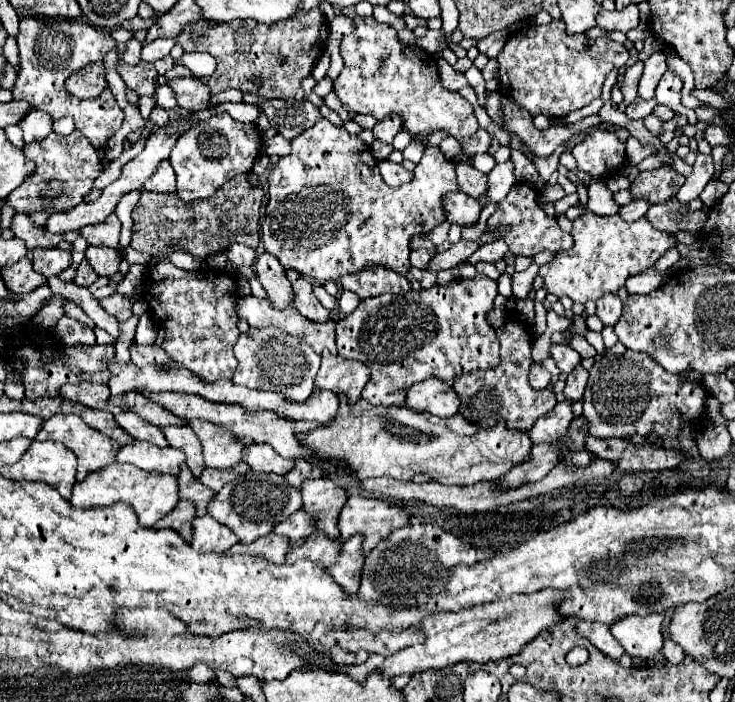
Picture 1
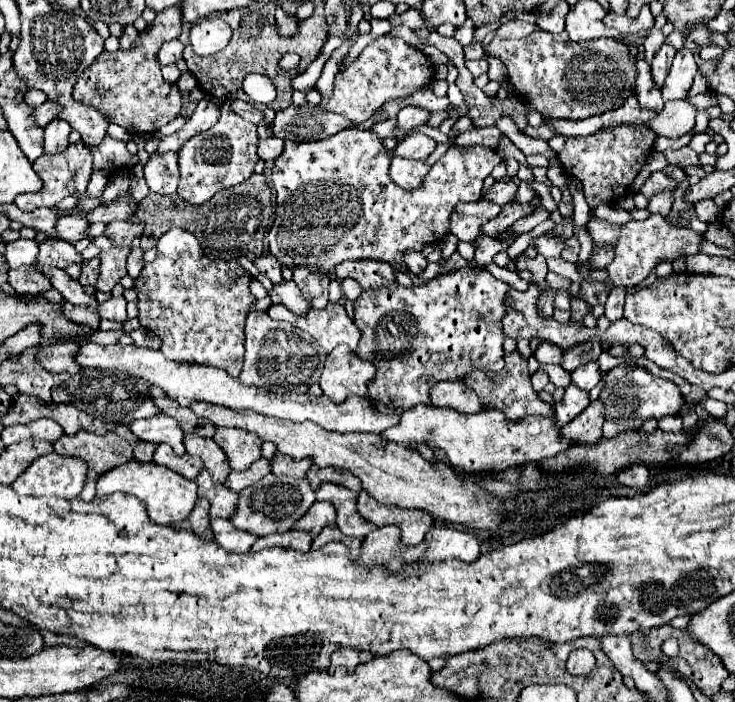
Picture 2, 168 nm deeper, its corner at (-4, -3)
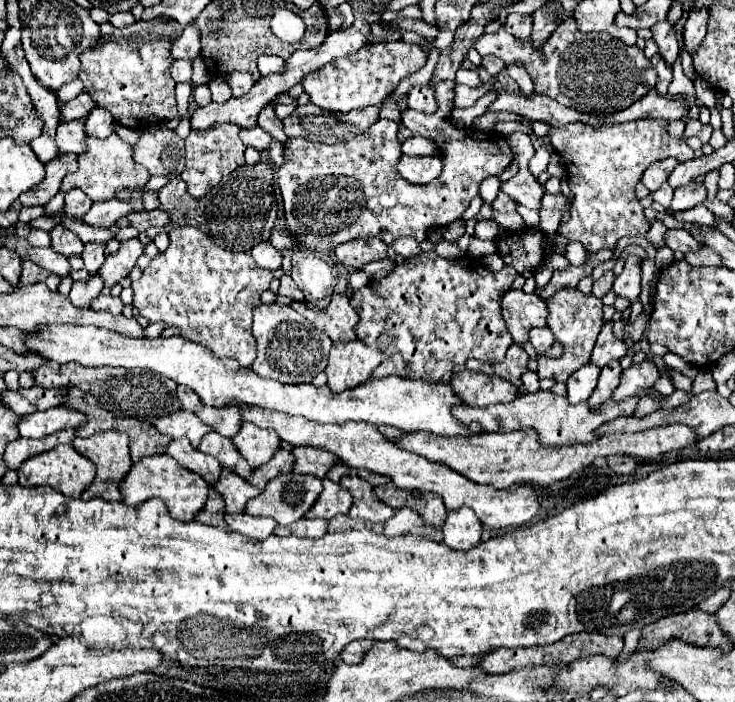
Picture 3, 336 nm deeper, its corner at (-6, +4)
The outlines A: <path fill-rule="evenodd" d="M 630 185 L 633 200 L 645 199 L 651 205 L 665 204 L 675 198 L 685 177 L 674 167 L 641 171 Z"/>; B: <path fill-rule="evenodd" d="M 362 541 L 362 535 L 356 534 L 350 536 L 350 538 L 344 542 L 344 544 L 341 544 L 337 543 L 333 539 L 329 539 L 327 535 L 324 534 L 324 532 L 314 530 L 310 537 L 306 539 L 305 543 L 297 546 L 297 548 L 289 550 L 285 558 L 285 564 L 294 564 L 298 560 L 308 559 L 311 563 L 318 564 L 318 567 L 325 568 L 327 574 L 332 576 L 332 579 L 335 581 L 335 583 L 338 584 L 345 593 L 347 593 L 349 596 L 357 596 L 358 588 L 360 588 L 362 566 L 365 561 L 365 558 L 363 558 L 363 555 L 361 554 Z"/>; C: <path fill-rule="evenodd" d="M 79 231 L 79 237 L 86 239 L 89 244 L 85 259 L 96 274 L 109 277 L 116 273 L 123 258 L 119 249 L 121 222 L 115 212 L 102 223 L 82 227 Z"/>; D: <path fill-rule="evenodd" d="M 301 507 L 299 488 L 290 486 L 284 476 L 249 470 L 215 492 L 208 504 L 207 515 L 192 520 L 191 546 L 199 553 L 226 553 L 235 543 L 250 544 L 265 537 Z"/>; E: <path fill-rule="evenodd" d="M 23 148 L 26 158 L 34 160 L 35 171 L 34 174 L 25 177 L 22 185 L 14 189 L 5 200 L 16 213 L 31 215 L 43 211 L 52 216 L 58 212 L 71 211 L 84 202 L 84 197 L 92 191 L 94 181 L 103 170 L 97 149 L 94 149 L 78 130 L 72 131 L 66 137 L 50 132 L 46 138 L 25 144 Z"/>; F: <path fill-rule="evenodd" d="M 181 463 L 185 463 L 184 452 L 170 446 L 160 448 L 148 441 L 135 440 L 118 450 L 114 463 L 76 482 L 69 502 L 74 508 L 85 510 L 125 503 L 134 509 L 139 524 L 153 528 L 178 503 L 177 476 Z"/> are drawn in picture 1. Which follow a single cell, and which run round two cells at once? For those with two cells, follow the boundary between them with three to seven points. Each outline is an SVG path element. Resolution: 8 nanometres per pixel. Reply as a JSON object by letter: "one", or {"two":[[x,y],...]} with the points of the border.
{"A":"one","B":{"two":[[341,544],[336,561],[325,568]]},"C":{"two":[[89,245],[104,245],[118,249]]},"D":{"two":[[207,515],[210,514],[219,522],[225,524],[239,541]]},"E":"one","F":{"two":[[115,461],[131,463],[144,470],[176,476]]}}

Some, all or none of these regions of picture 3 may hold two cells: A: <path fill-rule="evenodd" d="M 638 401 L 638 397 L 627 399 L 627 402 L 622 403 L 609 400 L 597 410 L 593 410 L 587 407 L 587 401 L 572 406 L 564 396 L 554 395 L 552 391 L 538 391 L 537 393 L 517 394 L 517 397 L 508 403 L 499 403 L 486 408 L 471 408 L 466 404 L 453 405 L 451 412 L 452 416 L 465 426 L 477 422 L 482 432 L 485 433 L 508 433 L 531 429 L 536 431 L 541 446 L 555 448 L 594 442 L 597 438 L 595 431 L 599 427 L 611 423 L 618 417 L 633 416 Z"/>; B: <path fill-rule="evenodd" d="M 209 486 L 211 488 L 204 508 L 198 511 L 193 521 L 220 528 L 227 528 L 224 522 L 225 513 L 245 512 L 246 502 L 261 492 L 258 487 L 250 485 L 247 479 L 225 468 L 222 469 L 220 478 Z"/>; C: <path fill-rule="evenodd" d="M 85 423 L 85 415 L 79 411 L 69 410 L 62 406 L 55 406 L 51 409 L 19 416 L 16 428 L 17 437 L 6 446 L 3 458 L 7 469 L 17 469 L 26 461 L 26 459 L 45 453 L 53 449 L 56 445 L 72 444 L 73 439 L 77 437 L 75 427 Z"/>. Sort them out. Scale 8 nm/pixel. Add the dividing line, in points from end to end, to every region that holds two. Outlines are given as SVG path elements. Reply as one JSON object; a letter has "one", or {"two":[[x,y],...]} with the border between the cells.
{"A":"one","B":{"two":[[210,488],[213,488],[223,499],[225,512]]},"C":{"two":[[74,428],[60,429],[53,434],[41,437],[19,436]]}}

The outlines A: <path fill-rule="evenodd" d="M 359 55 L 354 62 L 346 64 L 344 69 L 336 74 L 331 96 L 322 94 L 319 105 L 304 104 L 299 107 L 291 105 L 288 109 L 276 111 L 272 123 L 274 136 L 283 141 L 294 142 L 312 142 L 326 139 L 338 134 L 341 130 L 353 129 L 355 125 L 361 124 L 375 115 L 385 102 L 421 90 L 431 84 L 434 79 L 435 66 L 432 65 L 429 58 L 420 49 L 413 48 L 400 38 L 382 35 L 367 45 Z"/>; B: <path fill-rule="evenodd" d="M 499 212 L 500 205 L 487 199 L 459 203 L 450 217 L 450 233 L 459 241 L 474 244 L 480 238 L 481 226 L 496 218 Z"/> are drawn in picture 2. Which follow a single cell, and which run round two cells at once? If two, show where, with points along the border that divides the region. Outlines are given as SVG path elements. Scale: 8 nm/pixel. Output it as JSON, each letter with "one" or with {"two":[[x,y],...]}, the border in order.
{"A":{"two":[[319,104],[323,109],[347,117],[355,124]]},"B":"one"}

